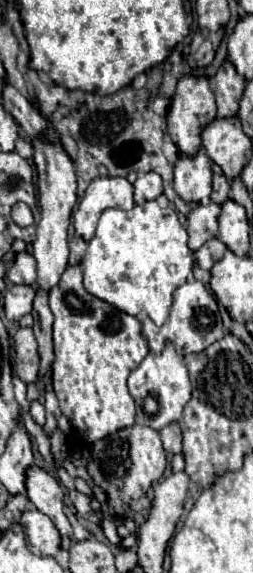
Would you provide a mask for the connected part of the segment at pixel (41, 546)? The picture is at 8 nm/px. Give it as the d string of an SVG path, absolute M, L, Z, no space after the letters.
M25 510L21 516L21 526L25 528L25 536L29 548L37 556L53 556L59 550L61 536L53 522L39 510Z

